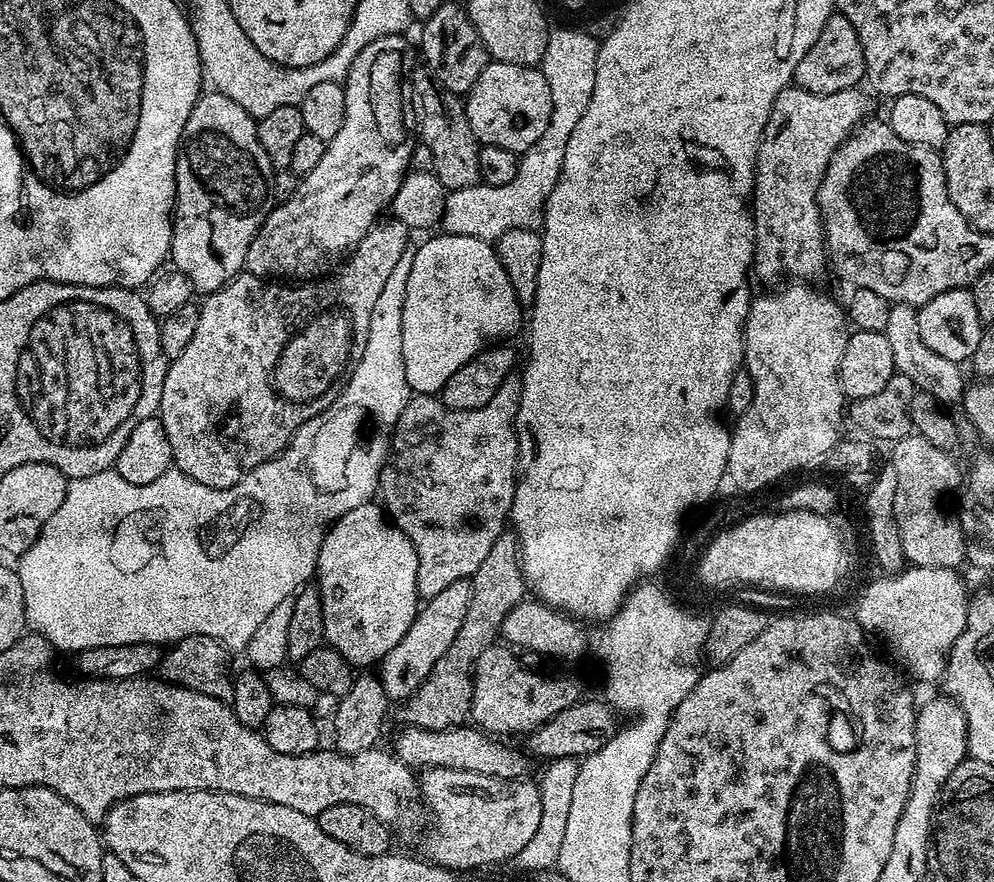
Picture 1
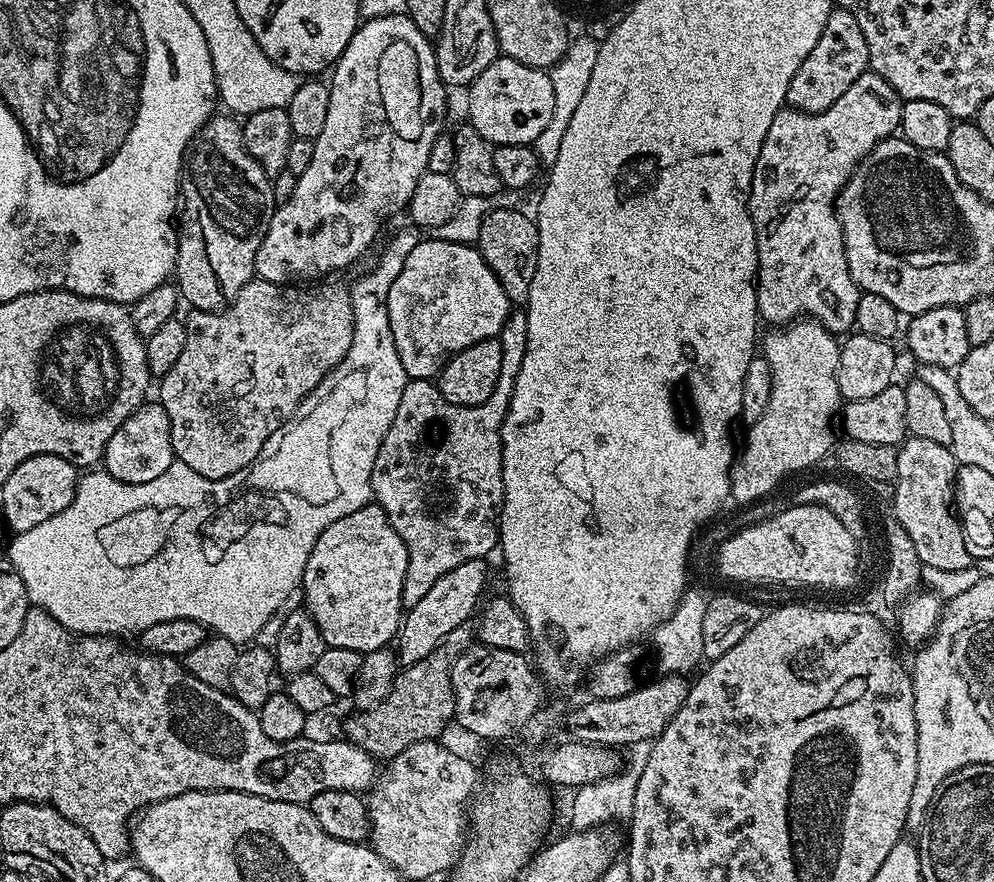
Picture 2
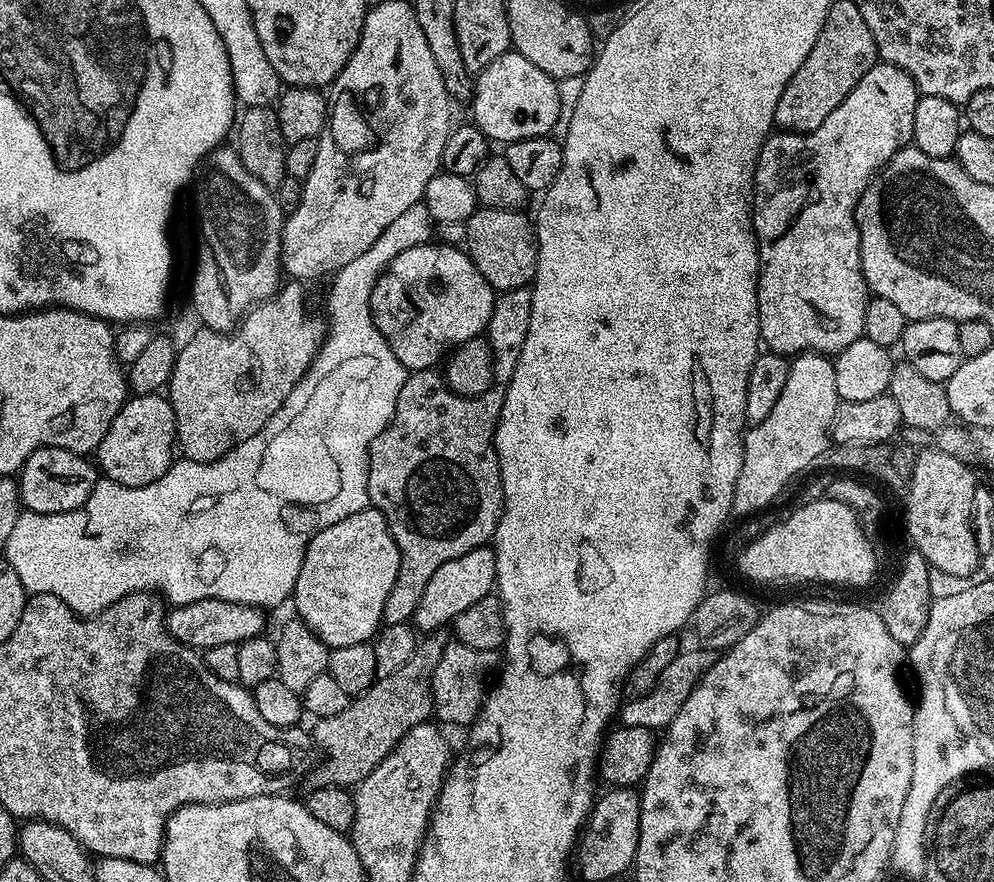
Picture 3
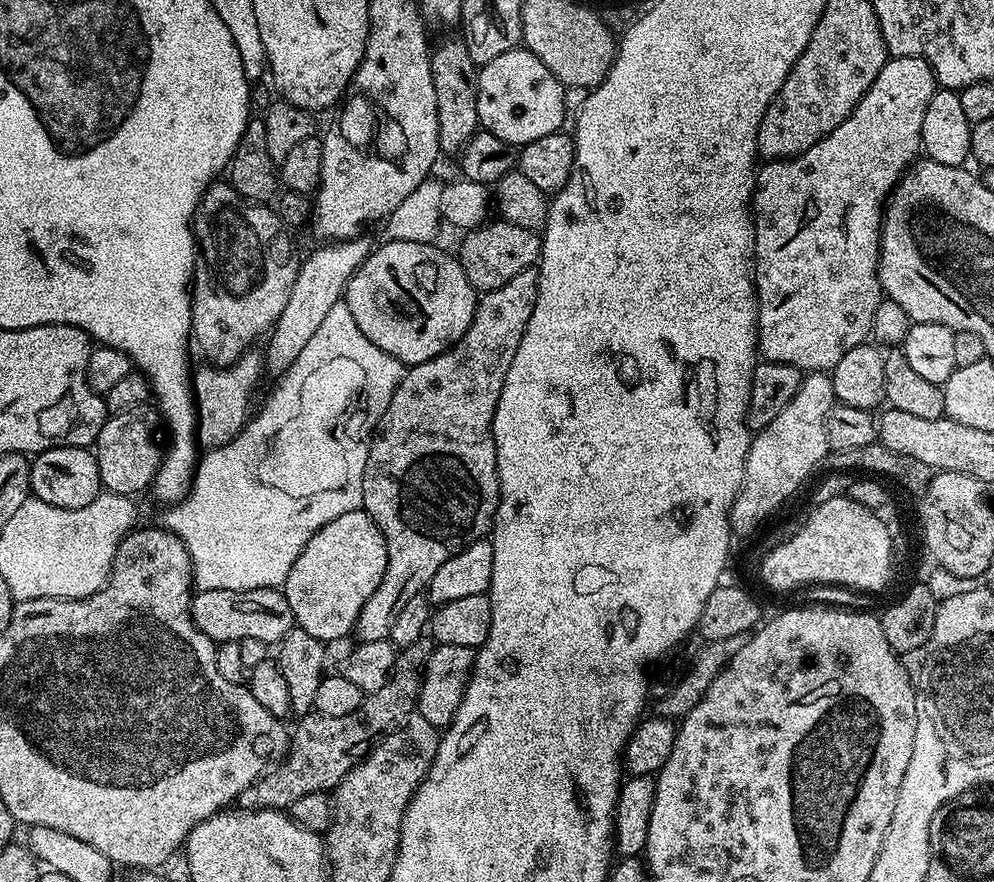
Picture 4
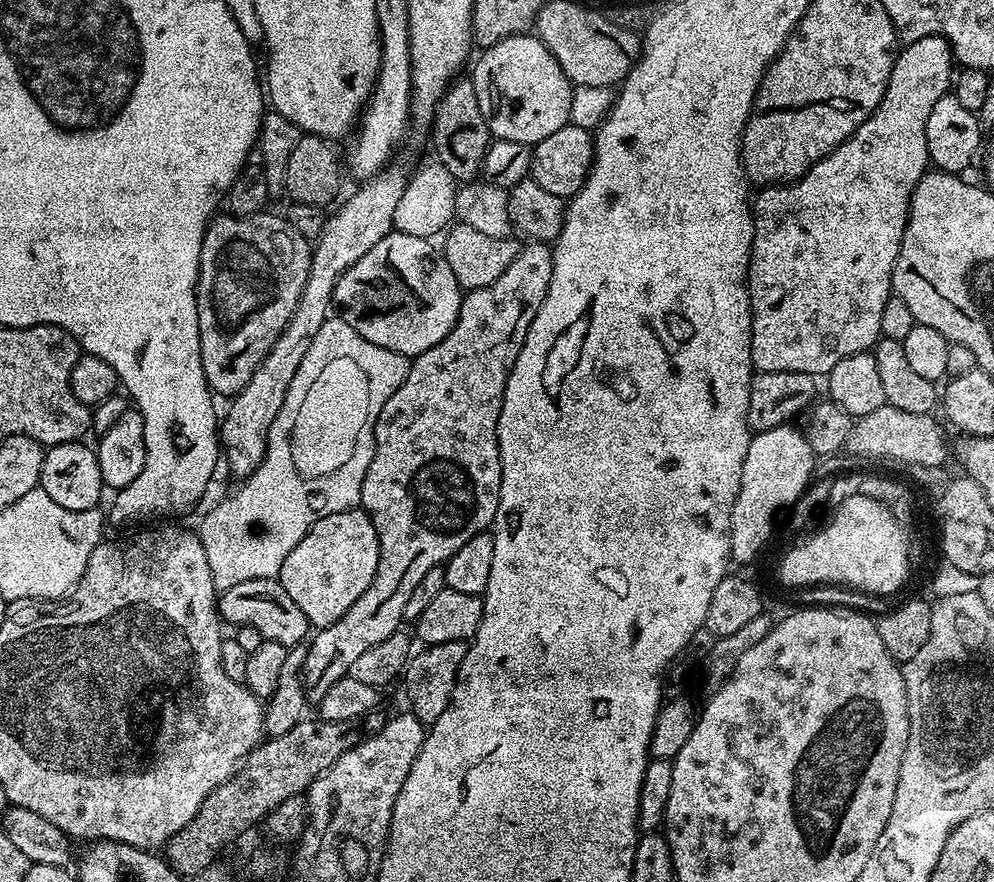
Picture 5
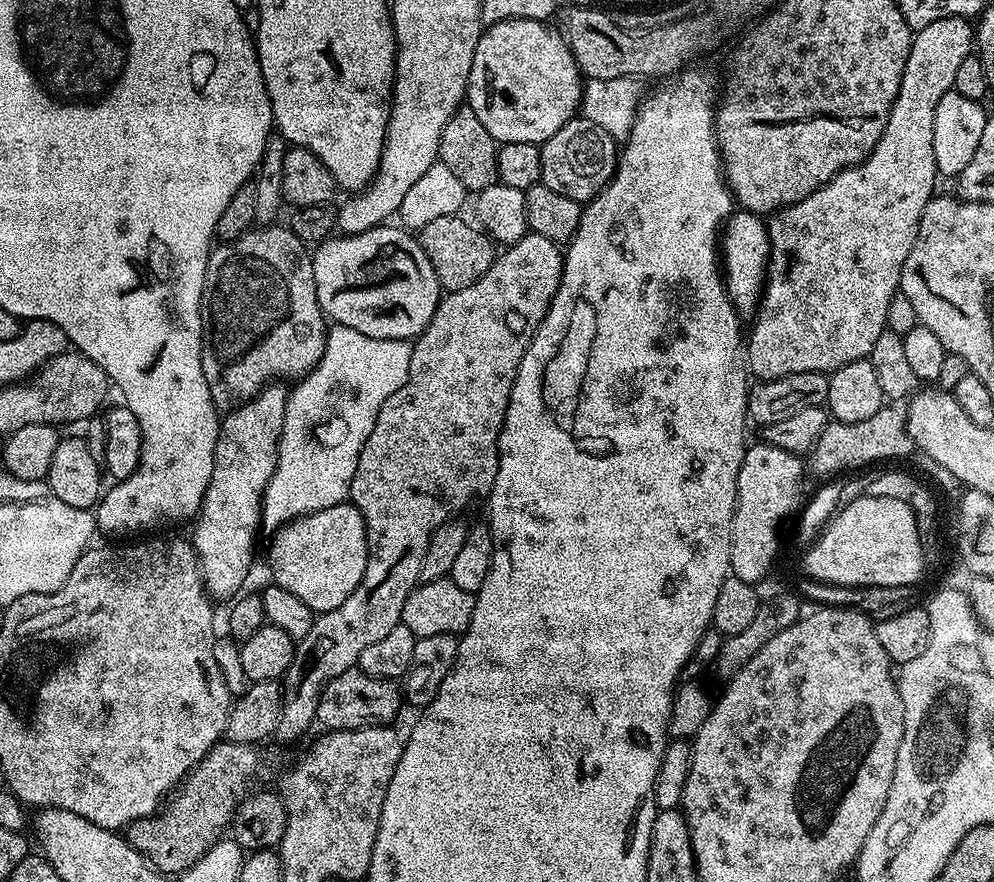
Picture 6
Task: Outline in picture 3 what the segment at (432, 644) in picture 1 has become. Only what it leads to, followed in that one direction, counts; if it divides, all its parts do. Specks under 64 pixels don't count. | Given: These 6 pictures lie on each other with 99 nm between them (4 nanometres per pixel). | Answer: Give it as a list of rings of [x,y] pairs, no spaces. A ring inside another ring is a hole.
[[[491,547],[475,548],[470,550],[470,554],[462,554],[462,558],[450,558],[450,562],[438,566],[430,582],[426,582],[426,590],[422,590],[422,599],[418,602],[411,623],[424,634],[447,629],[458,614],[462,614],[462,610],[493,595],[495,586],[496,554]]]

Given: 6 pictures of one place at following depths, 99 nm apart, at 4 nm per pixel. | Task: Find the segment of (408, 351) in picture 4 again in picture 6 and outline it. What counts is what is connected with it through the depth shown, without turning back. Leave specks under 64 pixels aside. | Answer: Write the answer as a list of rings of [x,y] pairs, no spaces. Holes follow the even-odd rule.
[[[381,226],[353,236],[333,235],[312,252],[314,286],[320,309],[329,321],[350,326],[370,338],[415,341],[430,326],[430,318],[438,310],[442,289],[430,258],[422,250],[419,239],[403,227]]]

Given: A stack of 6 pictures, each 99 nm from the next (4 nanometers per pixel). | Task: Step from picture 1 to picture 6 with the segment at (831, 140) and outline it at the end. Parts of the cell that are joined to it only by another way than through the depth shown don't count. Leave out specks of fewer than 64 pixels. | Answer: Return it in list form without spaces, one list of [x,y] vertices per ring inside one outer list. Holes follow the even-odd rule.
[[[965,17],[938,18],[919,29],[912,37],[898,98],[874,150],[859,164],[842,169],[814,194],[778,208],[767,217],[772,247],[768,252],[768,275],[760,306],[754,313],[752,333],[746,336],[746,367],[757,381],[803,372],[831,374],[846,362],[871,357],[878,334],[888,327],[886,310],[900,287],[906,254],[910,254],[918,238],[922,210],[937,191],[934,110],[938,110],[942,94],[955,89],[958,66],[973,52],[974,28]]]

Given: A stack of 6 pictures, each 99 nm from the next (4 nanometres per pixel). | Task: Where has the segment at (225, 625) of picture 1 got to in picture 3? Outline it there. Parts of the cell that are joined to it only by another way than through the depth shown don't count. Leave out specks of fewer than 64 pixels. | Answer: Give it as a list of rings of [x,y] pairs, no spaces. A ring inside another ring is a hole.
[[[374,272],[374,278],[370,278],[370,284],[364,288],[362,318],[360,320],[356,320],[356,316],[354,316],[352,298],[350,298],[350,284],[330,284],[327,289],[326,335],[324,343],[320,345],[320,351],[312,359],[312,365],[294,386],[294,390],[290,390],[286,402],[282,402],[279,410],[268,419],[266,426],[262,430],[258,430],[258,434],[246,438],[240,444],[235,444],[222,458],[209,464],[194,462],[187,458],[177,459],[166,470],[166,474],[162,474],[162,478],[158,478],[146,486],[131,488],[107,478],[97,479],[94,490],[90,494],[90,498],[86,498],[83,508],[75,508],[62,514],[38,514],[27,510],[21,511],[18,522],[14,522],[14,530],[10,533],[8,544],[2,552],[8,564],[14,566],[18,578],[22,578],[25,593],[54,594],[54,598],[66,602],[66,606],[70,606],[70,610],[81,618],[105,612],[111,604],[118,602],[123,596],[129,596],[131,592],[159,594],[172,606],[189,604],[199,600],[221,600],[235,604],[249,604],[261,610],[269,610],[268,608],[278,607],[283,600],[287,601],[298,582],[298,570],[302,570],[302,558],[312,539],[322,530],[326,530],[326,526],[334,526],[334,522],[342,522],[342,518],[346,518],[350,514],[358,514],[363,508],[369,507],[368,447],[392,421],[392,415],[398,402],[398,390],[402,390],[404,385],[406,369],[398,362],[394,350],[390,350],[387,338],[381,334],[378,326],[374,326],[372,321],[370,294],[374,290],[378,277],[380,276]]]

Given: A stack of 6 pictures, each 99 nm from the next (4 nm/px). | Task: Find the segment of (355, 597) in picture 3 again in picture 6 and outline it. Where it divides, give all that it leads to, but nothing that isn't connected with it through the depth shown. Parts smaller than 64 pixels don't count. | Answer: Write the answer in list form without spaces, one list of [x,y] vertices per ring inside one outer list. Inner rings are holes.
[[[351,503],[335,504],[326,510],[298,516],[275,529],[268,548],[268,564],[272,567],[275,587],[290,590],[294,598],[302,598],[314,614],[329,612],[362,582],[368,561],[368,529],[359,510]]]

